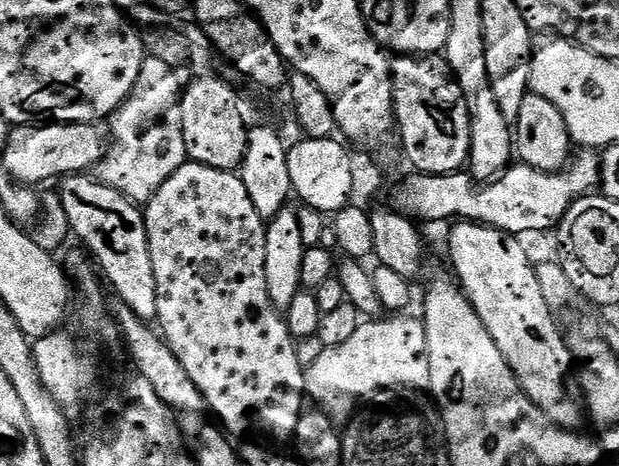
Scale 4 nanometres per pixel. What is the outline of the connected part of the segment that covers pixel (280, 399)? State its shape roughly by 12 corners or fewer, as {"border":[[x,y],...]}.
{"border":[[238,173],[144,214],[156,327],[231,436],[293,436],[306,372]]}

